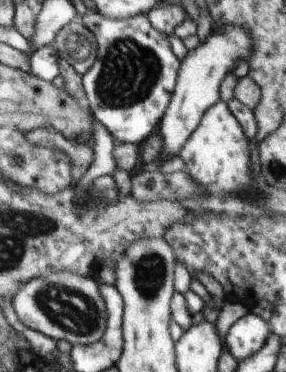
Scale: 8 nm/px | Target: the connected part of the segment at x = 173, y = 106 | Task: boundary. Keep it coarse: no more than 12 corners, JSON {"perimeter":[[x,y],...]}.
{"perimeter":[[221,23],[180,62],[155,130],[155,159],[179,156],[237,60],[252,55],[242,27]]}

